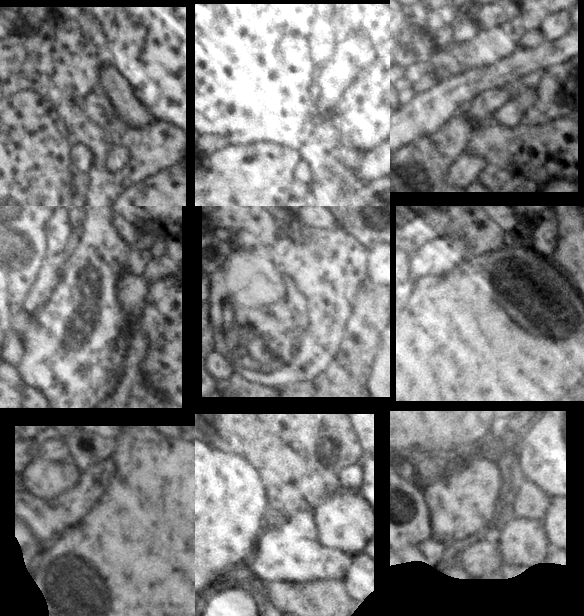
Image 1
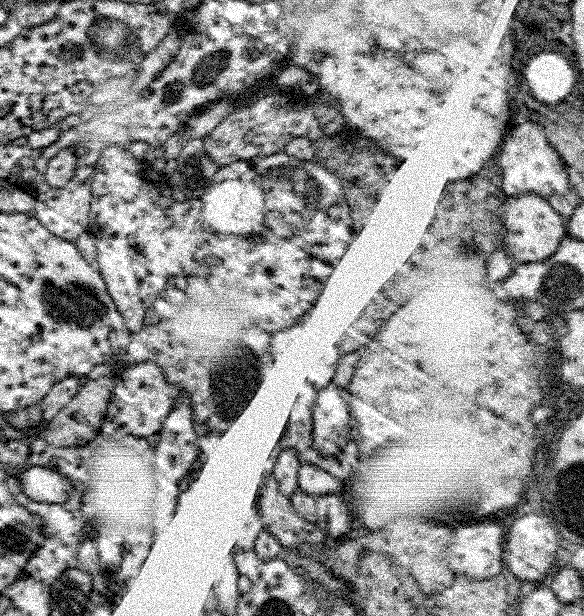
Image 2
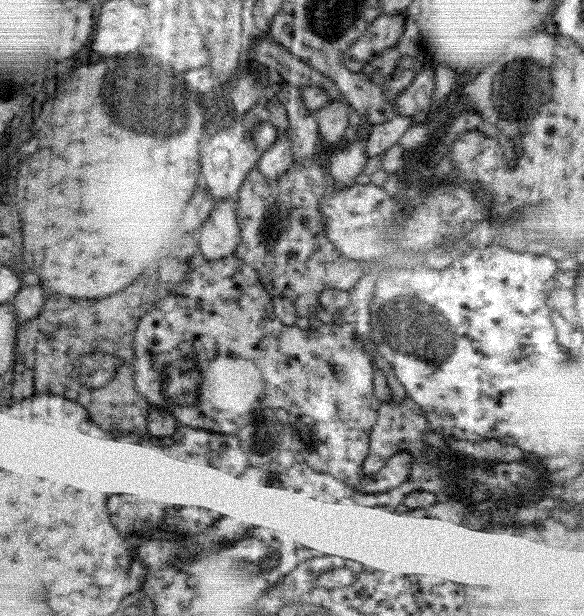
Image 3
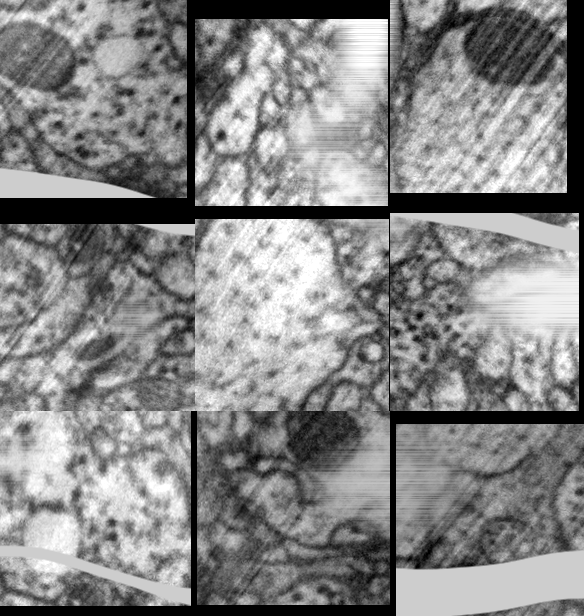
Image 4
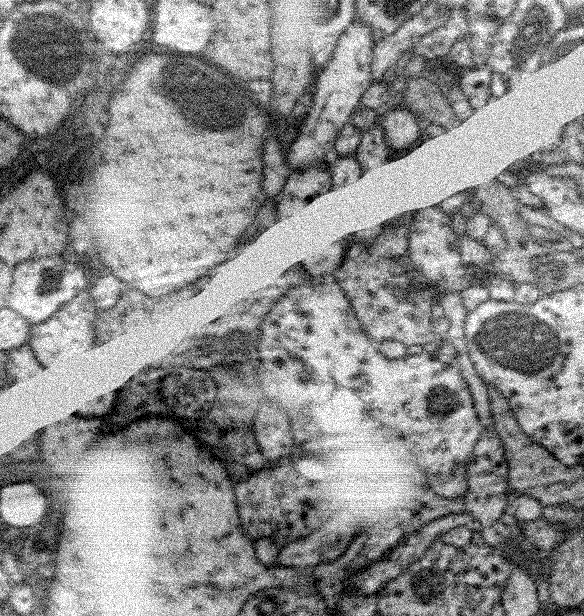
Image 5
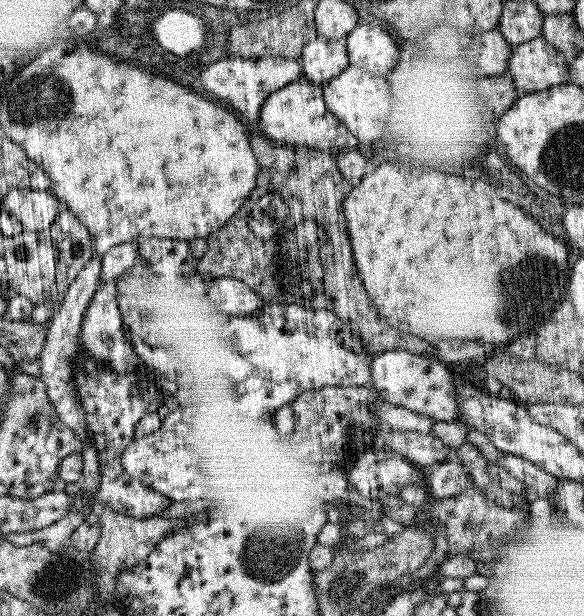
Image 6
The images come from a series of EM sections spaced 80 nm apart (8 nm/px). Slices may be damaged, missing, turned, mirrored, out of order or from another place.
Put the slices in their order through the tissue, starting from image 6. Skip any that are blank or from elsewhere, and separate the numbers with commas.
6, 5, 4, 3, 2, 1

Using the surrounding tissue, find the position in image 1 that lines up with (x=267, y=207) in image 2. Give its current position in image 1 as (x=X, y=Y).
(x=268, y=309)

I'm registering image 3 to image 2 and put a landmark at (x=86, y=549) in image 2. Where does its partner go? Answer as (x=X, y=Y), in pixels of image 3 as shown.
(x=449, y=75)

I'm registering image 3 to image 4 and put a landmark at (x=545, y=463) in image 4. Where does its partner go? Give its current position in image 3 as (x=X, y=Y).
(x=138, y=291)

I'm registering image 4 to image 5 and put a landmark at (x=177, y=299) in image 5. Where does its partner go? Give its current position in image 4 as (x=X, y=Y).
(x=505, y=475)

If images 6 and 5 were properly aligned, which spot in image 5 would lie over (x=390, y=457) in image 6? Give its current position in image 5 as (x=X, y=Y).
(x=410, y=241)

